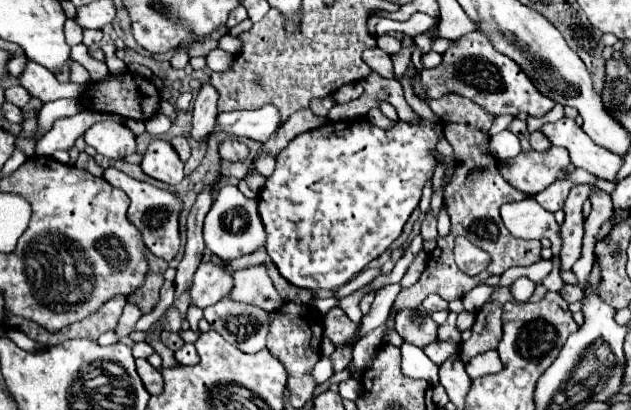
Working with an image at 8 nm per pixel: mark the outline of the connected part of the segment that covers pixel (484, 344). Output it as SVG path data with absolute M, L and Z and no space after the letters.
M509 286L495 288L491 298L479 308L479 312L475 312L475 324L471 328L473 334L459 346L459 358L463 364L467 364L475 354L497 348L501 340L501 308L505 302L519 303L513 298Z

